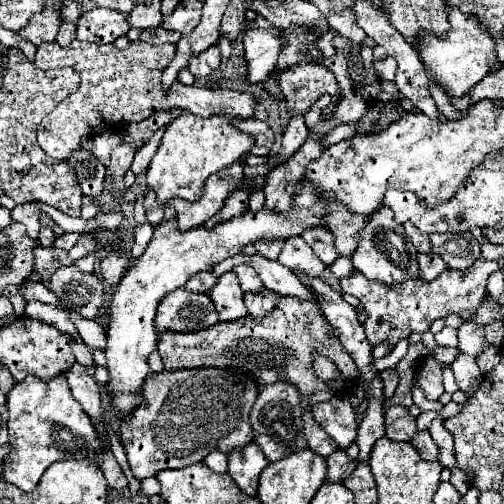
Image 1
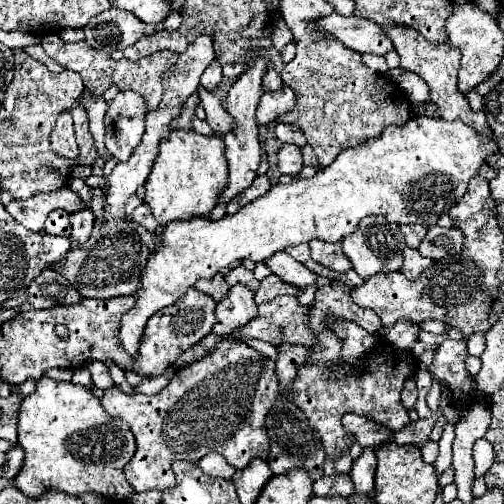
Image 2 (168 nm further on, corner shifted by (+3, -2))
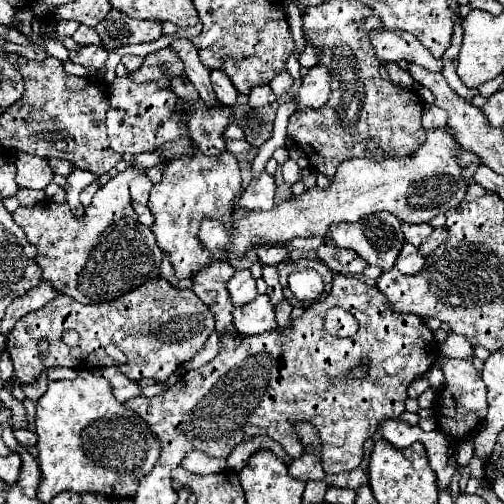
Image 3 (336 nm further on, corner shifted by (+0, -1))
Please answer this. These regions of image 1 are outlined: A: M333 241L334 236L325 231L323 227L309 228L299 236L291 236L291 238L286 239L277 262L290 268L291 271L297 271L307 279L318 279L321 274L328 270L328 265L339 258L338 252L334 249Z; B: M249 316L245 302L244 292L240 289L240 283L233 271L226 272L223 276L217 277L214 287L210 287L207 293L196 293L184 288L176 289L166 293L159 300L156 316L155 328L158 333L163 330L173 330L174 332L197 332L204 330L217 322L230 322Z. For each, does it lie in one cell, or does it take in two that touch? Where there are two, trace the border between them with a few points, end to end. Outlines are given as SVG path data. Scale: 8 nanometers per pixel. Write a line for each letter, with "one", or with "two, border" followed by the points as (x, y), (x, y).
A: two, border (299, 234), (313, 251), (326, 267)
B: two, border (207, 293), (214, 307), (219, 320)

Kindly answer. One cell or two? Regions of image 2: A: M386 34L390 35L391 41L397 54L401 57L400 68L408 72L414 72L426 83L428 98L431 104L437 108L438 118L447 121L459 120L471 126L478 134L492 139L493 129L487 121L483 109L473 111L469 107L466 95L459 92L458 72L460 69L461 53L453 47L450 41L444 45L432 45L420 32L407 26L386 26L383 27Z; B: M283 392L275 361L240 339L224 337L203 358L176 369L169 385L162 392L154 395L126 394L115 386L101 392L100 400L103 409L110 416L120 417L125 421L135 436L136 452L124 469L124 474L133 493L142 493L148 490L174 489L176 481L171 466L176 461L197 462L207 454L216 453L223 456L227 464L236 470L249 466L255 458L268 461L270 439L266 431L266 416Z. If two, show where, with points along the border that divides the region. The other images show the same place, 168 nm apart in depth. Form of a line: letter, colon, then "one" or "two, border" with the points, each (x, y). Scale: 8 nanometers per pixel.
A: one
B: one

